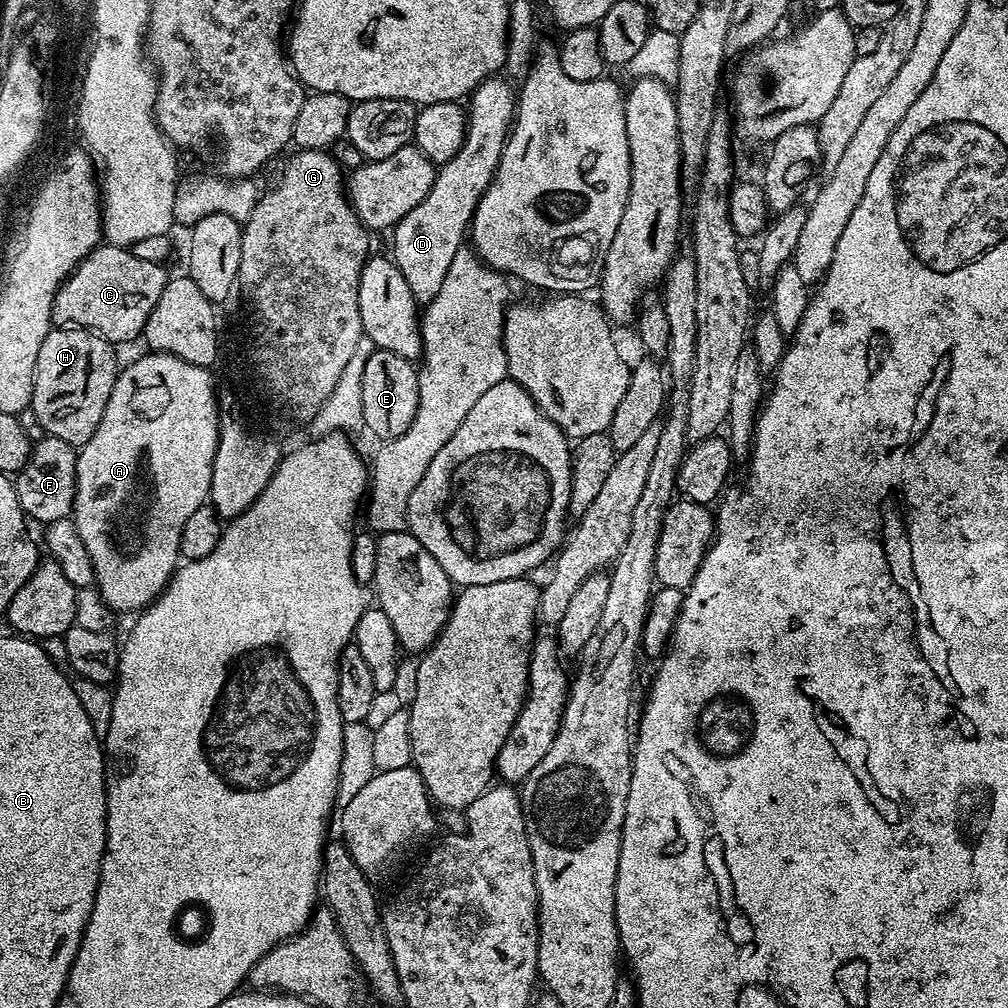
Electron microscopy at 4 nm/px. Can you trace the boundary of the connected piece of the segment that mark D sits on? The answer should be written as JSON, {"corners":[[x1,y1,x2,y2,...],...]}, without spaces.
{"corners":[[495,76,484,80,475,89,468,100,470,106,467,105,466,108,468,133,464,136,458,154,454,154,450,162,437,167,430,194,425,200,418,202,418,206,414,206,414,210,410,210,410,214,406,214,406,218,402,218,396,223,395,228,391,229,391,259,398,266,402,278,406,278,406,286,410,286,417,305,426,306,438,294,438,289,446,278,446,270,450,270,450,262,454,262,454,254,458,254,458,250,465,243,466,233,469,231,478,202,494,178,496,167,502,158,504,143,508,141,514,123,516,94,509,84,511,85,507,79]]}

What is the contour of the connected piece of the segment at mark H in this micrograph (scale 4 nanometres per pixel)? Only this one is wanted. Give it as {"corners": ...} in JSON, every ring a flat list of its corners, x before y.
{"corners":[[53,327,52,331,46,334,42,347,38,349,34,366,30,407,47,435,62,438,62,442,73,446,90,442,94,430,98,430,98,422,102,422,102,410,106,410,106,402,110,402,110,390,114,390,118,375,116,352,117,349,109,340,103,340,101,336,88,332,85,328]]}

